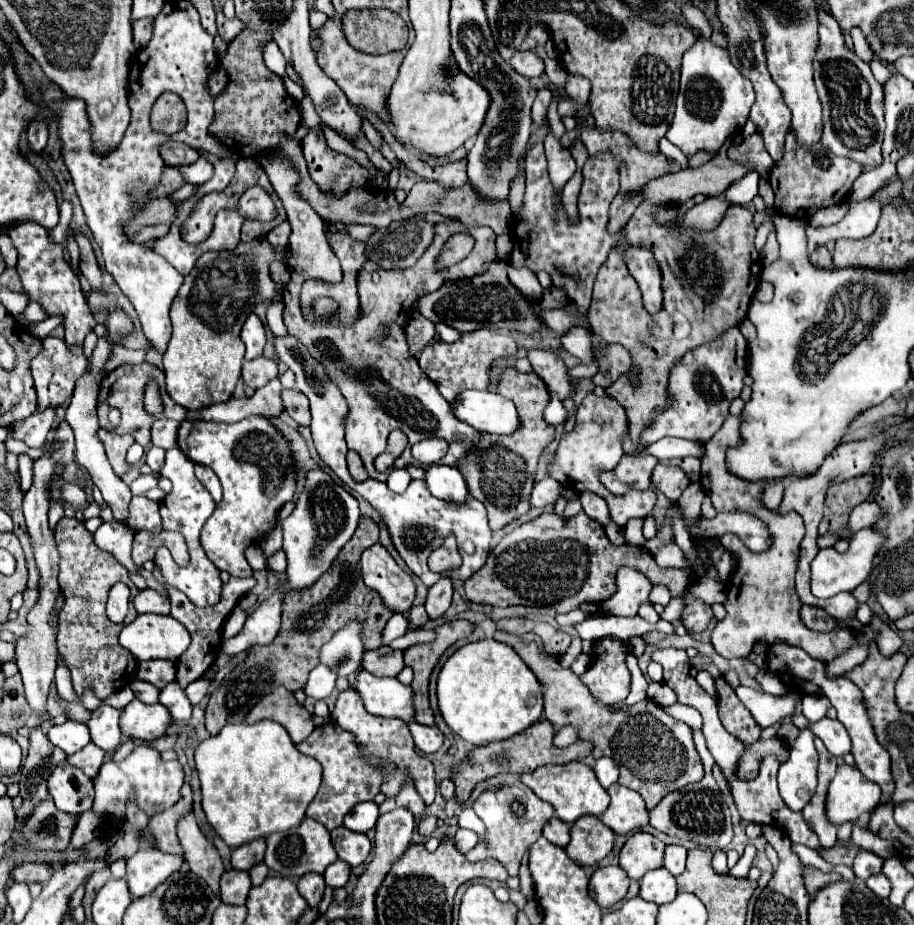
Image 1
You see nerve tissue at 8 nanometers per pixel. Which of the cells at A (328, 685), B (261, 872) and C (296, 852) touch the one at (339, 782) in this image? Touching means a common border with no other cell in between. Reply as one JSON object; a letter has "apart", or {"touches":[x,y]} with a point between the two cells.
{"A":"apart","B":"apart","C":{"touches":[319,822]}}

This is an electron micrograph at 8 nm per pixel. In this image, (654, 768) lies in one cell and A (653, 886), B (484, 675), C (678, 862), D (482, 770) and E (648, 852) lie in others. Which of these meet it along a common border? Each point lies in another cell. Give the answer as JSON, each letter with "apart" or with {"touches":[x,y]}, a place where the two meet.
{"A":"apart","B":{"touches":[528,667]},"C":"apart","D":{"touches":[550,723]},"E":"apart"}

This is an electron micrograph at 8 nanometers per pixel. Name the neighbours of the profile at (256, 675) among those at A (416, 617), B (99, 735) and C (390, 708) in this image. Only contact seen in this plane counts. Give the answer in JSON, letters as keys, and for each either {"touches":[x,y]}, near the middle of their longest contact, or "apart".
{"A":"apart","B":"apart","C":"apart"}

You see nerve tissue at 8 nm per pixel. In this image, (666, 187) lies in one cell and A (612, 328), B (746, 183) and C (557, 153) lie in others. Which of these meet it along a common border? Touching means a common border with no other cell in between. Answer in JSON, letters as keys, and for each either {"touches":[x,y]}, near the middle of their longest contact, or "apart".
{"A":{"touches":[650,202]},"B":{"touches":[733,181]},"C":"apart"}

